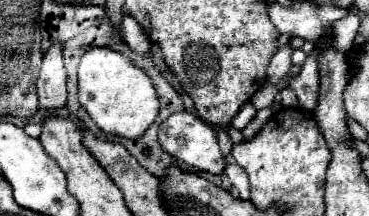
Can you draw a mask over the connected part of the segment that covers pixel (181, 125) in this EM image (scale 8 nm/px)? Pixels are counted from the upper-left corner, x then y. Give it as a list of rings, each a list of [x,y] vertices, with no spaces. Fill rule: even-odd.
[[[177,112],[171,114],[159,130],[159,144],[163,146],[165,152],[169,152],[169,156],[173,156],[177,162],[183,162],[191,168],[197,168],[201,172],[211,172],[211,174],[219,174],[225,168],[225,158],[219,152],[217,146],[217,136],[215,130],[203,122],[197,116],[191,116],[189,112]]]

